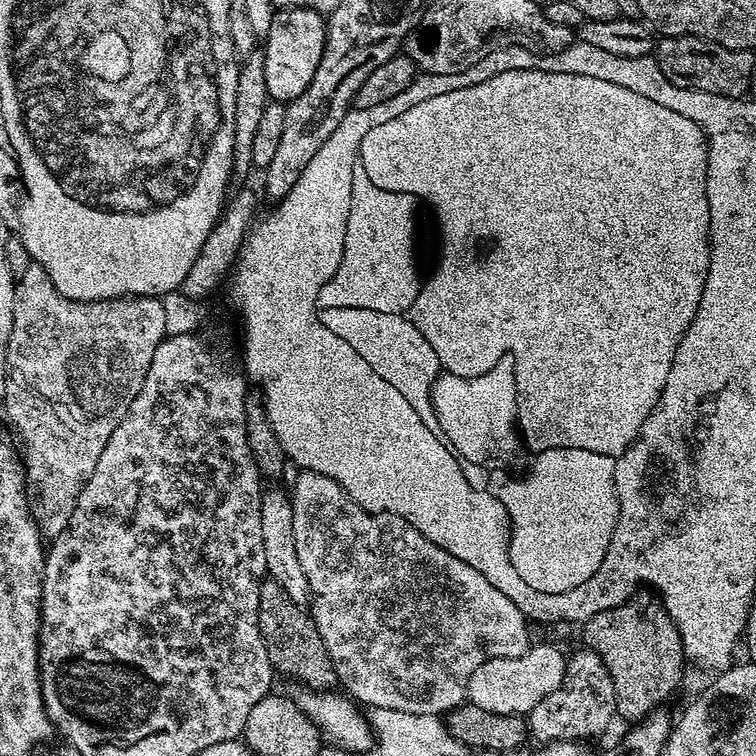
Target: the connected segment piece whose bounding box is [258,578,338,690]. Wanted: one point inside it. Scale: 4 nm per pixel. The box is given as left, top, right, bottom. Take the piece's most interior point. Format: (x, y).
(295, 648)

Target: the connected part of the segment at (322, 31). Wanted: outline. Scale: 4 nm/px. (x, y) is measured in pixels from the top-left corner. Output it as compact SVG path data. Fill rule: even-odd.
M282 8L273 15L268 36L262 42L269 101L293 100L306 90L306 86L310 86L310 78L314 78L318 62L322 62L327 29L325 13L316 12L313 8Z

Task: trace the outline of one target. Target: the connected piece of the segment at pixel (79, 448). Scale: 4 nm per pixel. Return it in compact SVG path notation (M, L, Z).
M28 262L23 268L14 294L14 330L10 330L6 354L8 376L2 381L4 408L9 422L20 435L24 475L35 504L40 535L55 538L66 530L70 514L74 514L74 506L78 506L78 494L82 494L90 474L94 474L94 466L98 466L98 458L102 458L110 434L114 434L118 422L122 422L126 410L130 410L130 402L138 398L142 382L146 382L150 358L154 358L154 350L158 350L168 332L166 310L163 299L154 296L94 302L68 300L58 294L42 266Z

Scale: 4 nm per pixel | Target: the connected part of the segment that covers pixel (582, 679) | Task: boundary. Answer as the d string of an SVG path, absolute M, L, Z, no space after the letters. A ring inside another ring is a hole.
M589 648L570 654L562 686L554 690L528 713L529 731L541 743L558 740L587 740L600 735L615 719L616 695L613 679L601 656Z

